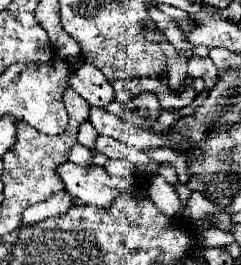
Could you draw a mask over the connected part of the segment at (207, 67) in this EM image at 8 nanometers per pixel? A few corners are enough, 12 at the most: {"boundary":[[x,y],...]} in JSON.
{"boundary":[[209,57],[189,59],[189,77],[213,89],[219,73]]}

